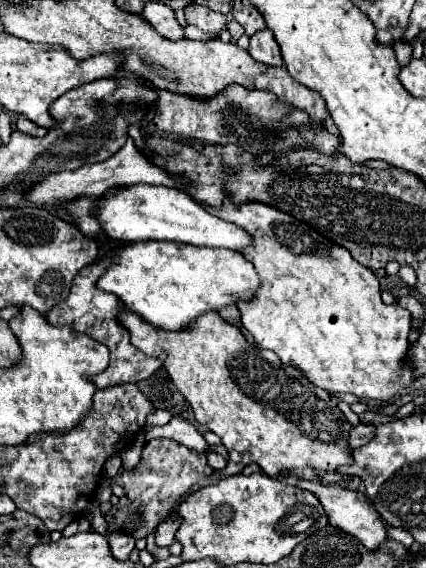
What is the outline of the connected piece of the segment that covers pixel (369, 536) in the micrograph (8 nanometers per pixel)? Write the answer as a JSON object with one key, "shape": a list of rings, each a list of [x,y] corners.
{"shape":[[[302,481],[302,483],[296,483],[296,487],[308,489],[310,493],[314,493],[318,497],[318,501],[322,503],[326,515],[328,515],[328,523],[334,525],[334,527],[340,527],[342,531],[360,539],[364,543],[364,547],[374,551],[374,549],[378,549],[382,539],[388,537],[386,525],[382,523],[380,515],[374,511],[374,507],[370,505],[370,501],[366,499],[366,495],[362,491],[350,491],[350,489],[338,487],[338,485],[330,487],[330,485],[322,485],[322,483],[316,483],[316,481]]]}

